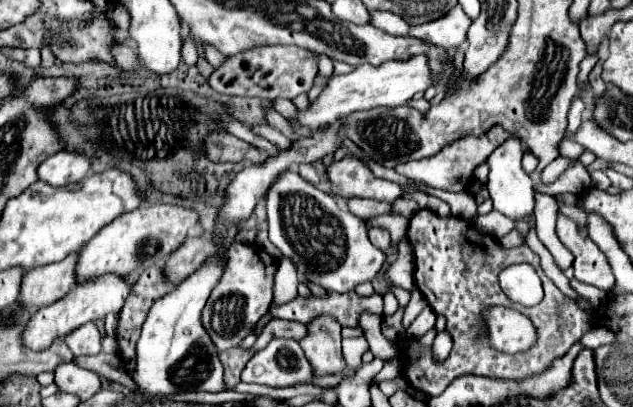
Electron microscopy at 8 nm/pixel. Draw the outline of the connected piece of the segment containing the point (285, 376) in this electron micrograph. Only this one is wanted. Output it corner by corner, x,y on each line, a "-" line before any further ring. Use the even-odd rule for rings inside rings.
272,339
268,347
258,351
242,371
242,381
274,389
310,383
312,379
312,365
294,339

